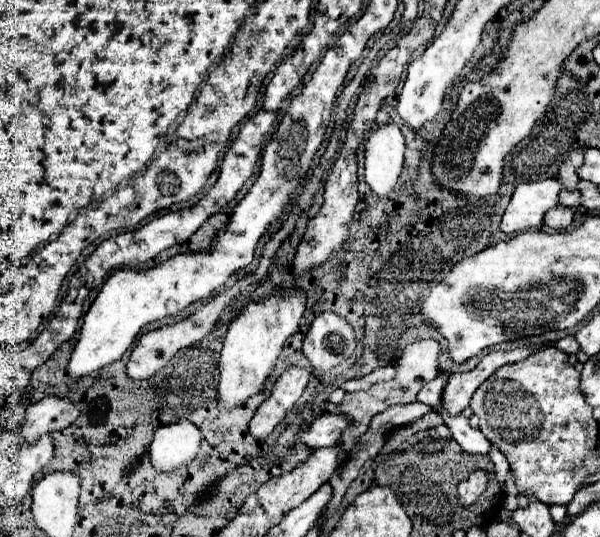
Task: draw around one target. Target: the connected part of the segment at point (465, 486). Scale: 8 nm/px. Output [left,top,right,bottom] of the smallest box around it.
[458,470,488,506]

